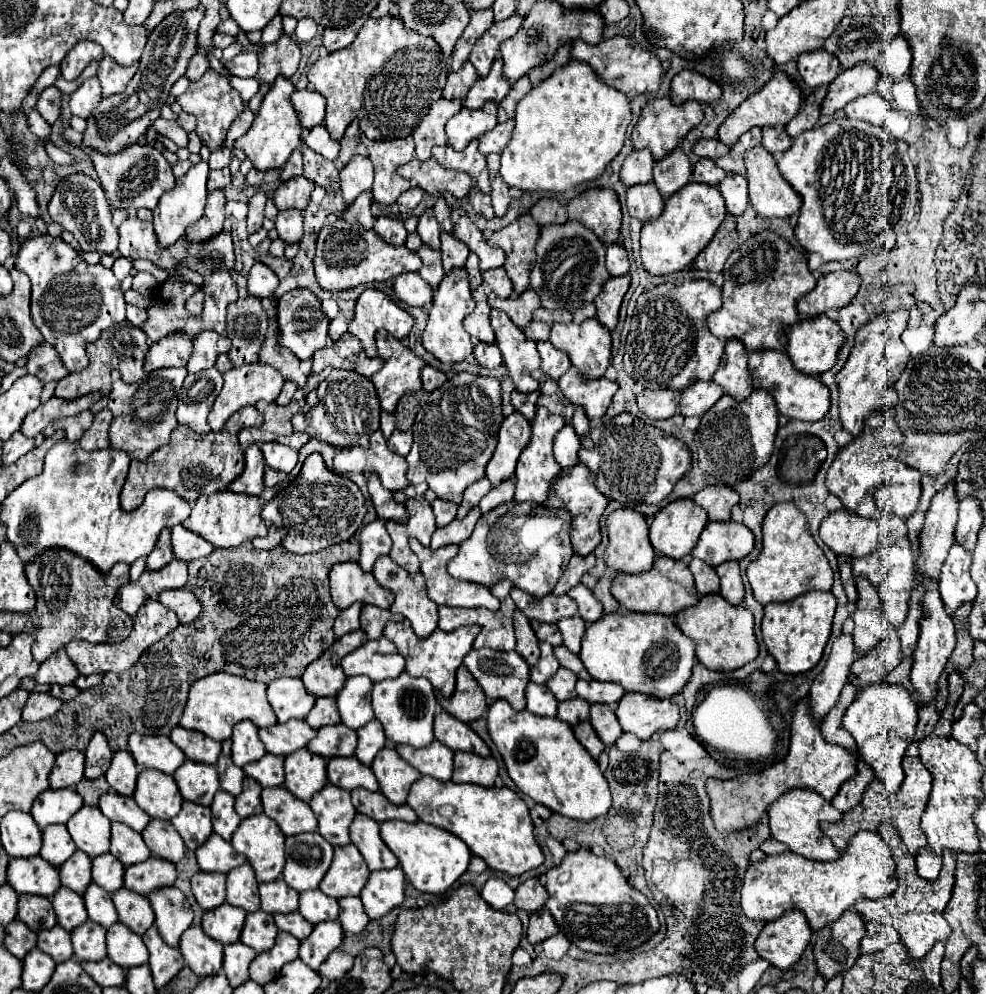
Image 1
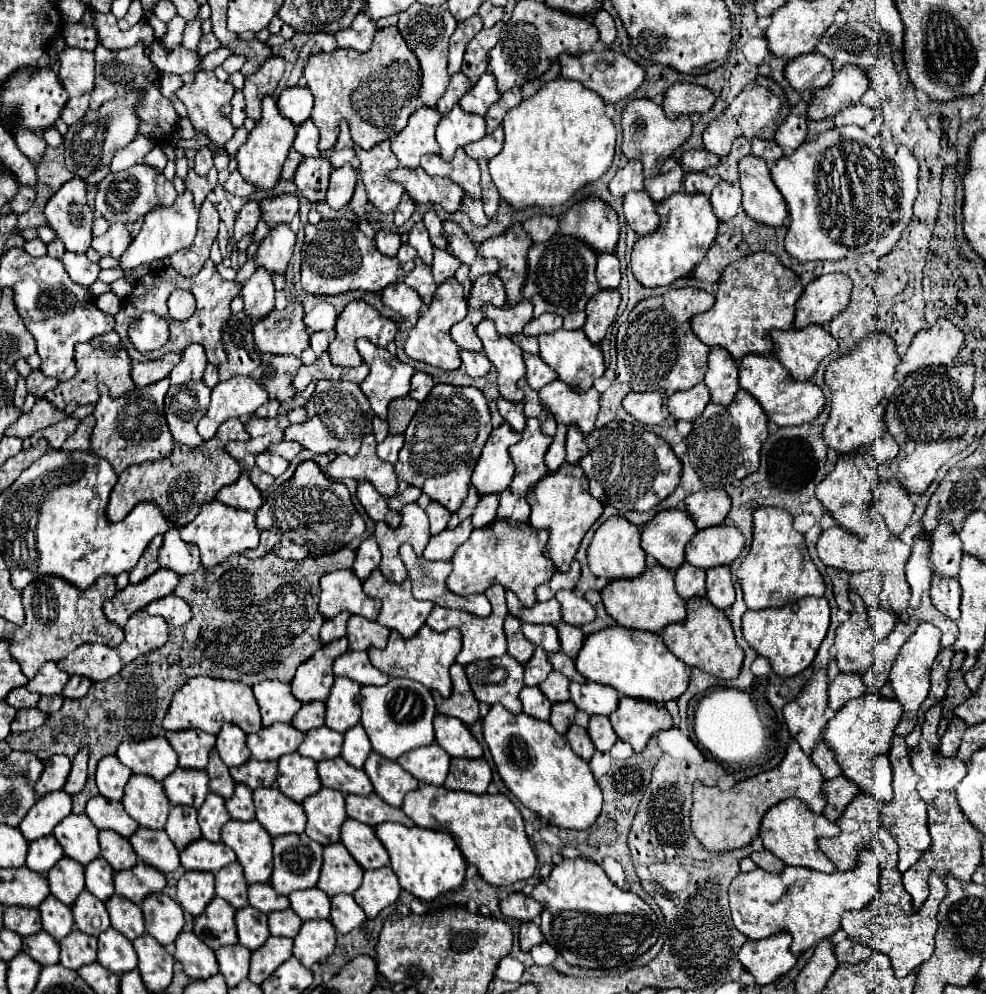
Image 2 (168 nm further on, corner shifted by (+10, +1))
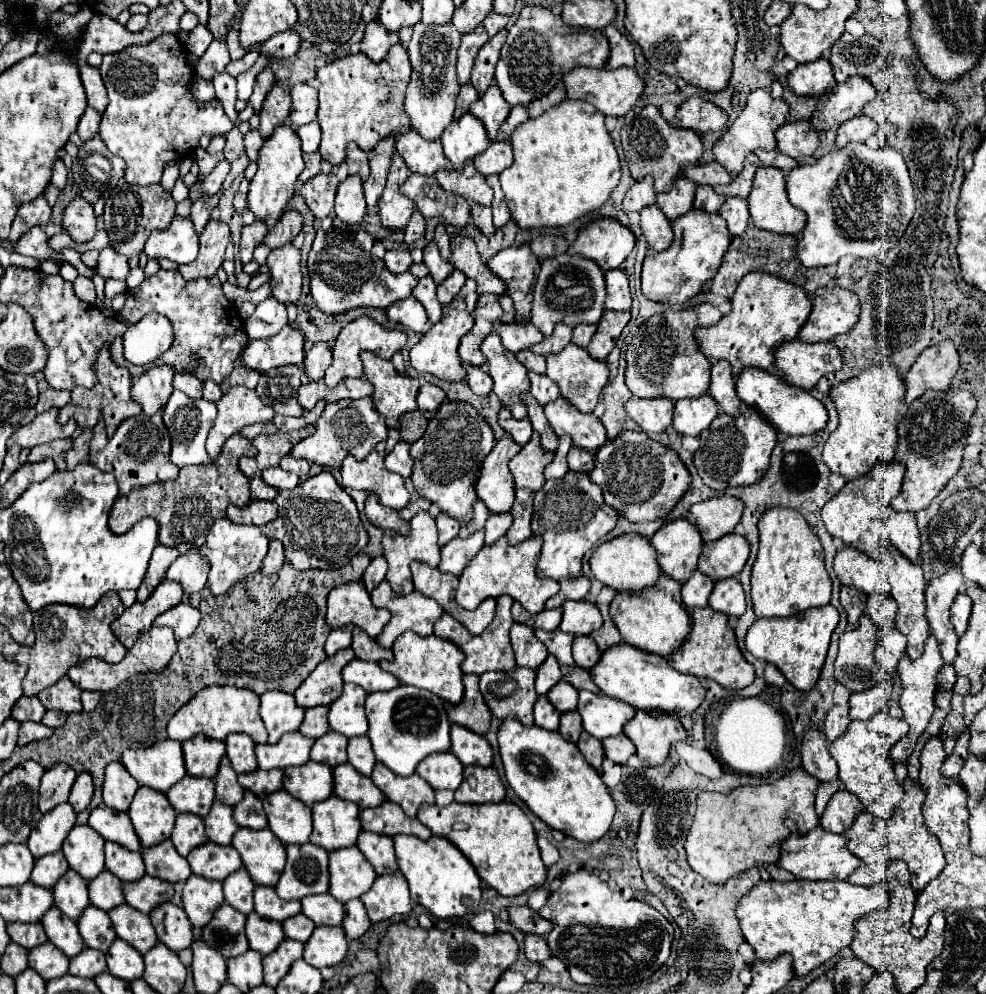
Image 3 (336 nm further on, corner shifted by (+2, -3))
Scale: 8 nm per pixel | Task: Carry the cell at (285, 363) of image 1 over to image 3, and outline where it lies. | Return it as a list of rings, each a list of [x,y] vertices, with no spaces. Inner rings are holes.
[[[283,366],[263,372],[257,384],[259,398],[275,410],[275,414],[301,416],[305,410],[297,402],[297,388],[305,378],[303,366]]]

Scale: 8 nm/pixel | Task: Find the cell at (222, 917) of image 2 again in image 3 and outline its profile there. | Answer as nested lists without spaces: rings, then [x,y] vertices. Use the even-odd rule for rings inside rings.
[[[223,902],[215,910],[211,922],[203,928],[203,940],[225,958],[245,954],[249,950],[247,936],[243,932],[245,920],[247,918],[241,912],[237,912],[227,902]]]

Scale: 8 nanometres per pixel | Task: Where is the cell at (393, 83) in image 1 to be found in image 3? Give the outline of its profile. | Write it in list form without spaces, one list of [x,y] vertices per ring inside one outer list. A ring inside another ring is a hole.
[[[401,42],[393,44],[387,58],[381,62],[373,62],[359,52],[317,68],[317,78],[321,82],[317,122],[323,130],[319,154],[331,164],[341,164],[349,142],[357,142],[359,148],[371,152],[371,148],[375,148],[383,138],[409,128],[411,120],[405,114],[403,100],[411,80],[411,70],[409,54]]]

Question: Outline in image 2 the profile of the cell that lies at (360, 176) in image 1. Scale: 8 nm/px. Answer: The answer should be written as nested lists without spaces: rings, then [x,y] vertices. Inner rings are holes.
[[[349,164],[339,168],[339,170],[333,170],[325,202],[333,210],[341,210],[343,206],[347,206],[351,202],[353,190],[355,190],[355,180],[357,180],[357,174]]]

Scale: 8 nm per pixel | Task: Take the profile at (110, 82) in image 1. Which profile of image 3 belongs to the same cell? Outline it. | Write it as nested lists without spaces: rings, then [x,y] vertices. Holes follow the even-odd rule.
[[[163,34],[149,44],[143,44],[143,46],[133,44],[133,46],[123,48],[121,52],[105,54],[99,70],[101,70],[103,84],[109,94],[109,104],[101,116],[99,136],[103,138],[103,142],[115,156],[125,160],[127,182],[133,182],[139,186],[157,184],[161,180],[163,166],[167,162],[185,158],[189,150],[199,146],[199,138],[203,134],[227,134],[233,126],[233,122],[223,112],[221,104],[207,102],[207,106],[203,106],[193,98],[191,94],[193,72],[185,64],[185,48],[181,46],[175,34]]]

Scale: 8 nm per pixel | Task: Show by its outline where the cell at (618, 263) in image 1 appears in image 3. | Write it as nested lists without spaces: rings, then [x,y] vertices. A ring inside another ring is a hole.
[[[619,268],[605,272],[607,282],[607,298],[605,308],[607,310],[631,310],[631,294],[629,294],[629,280],[627,274]]]

